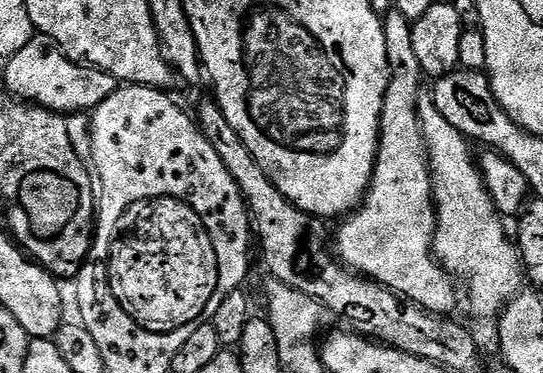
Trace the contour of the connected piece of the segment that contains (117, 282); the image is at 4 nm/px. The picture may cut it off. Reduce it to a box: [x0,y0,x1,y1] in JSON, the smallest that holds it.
[107,194,221,330]

